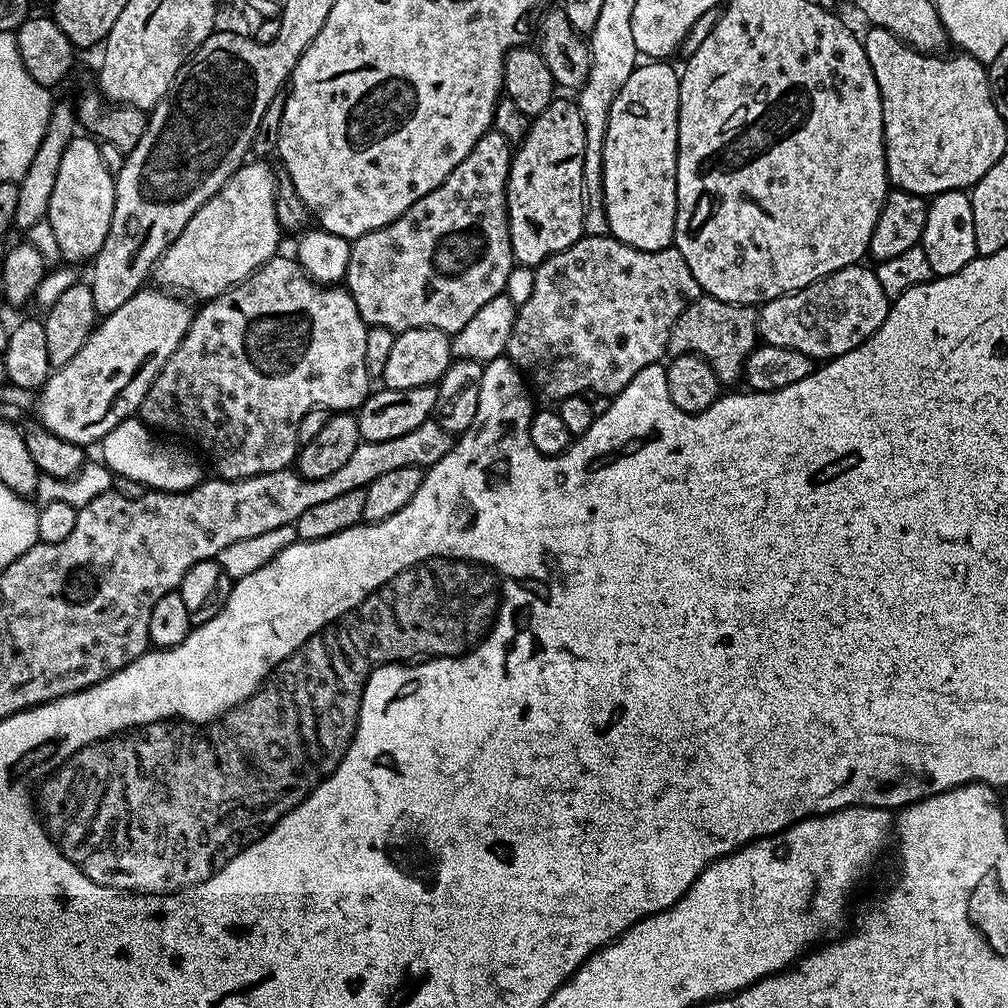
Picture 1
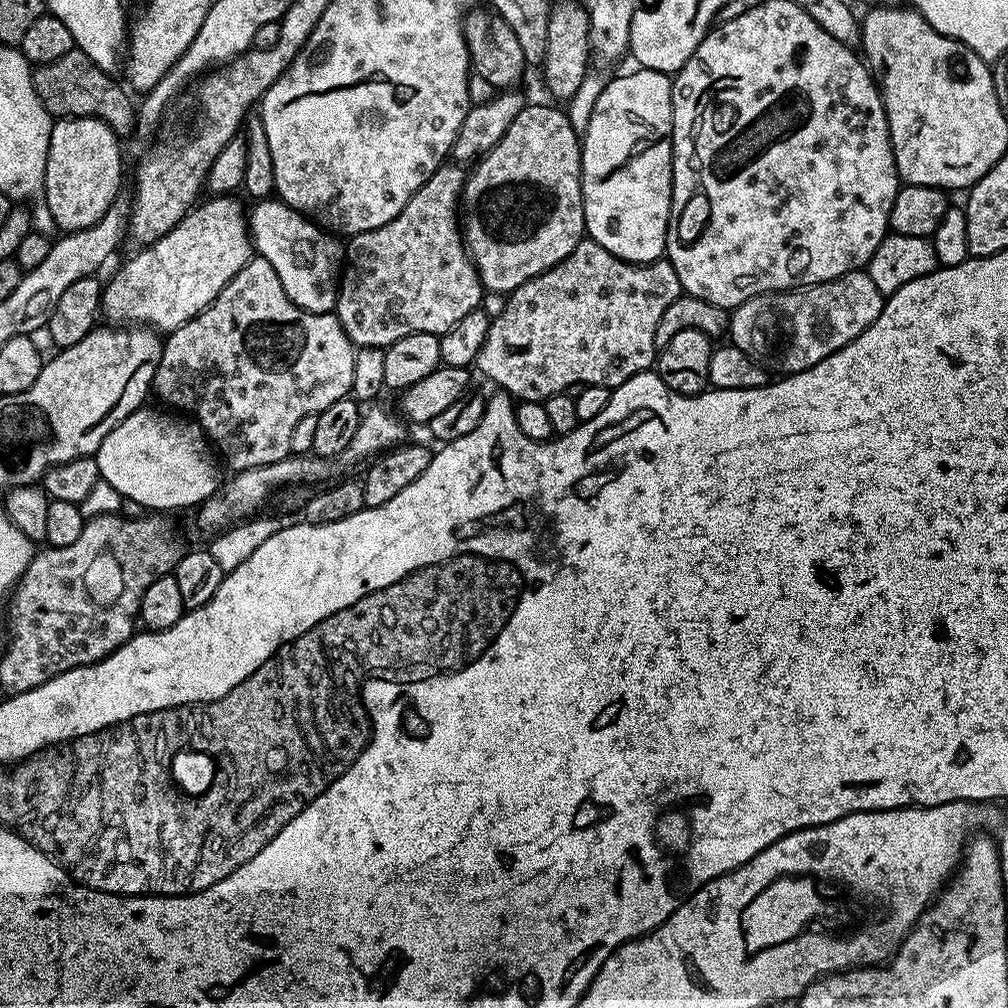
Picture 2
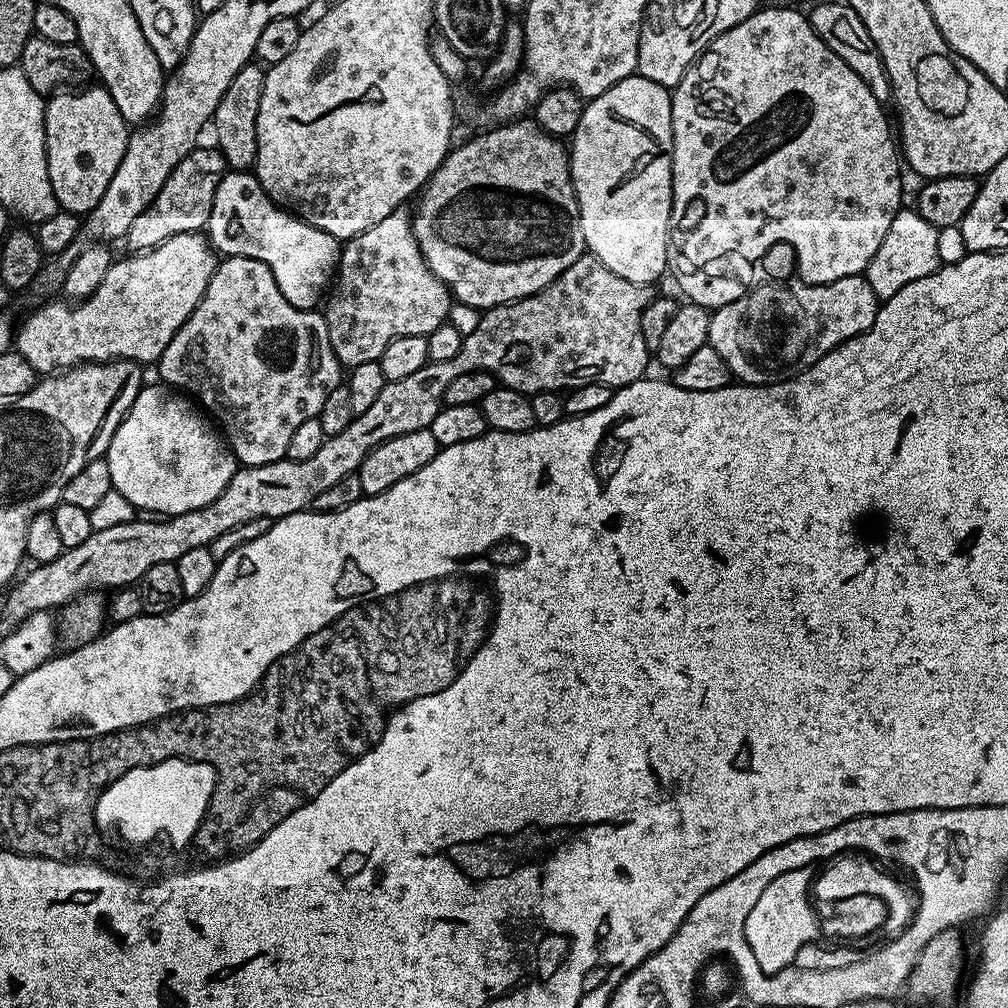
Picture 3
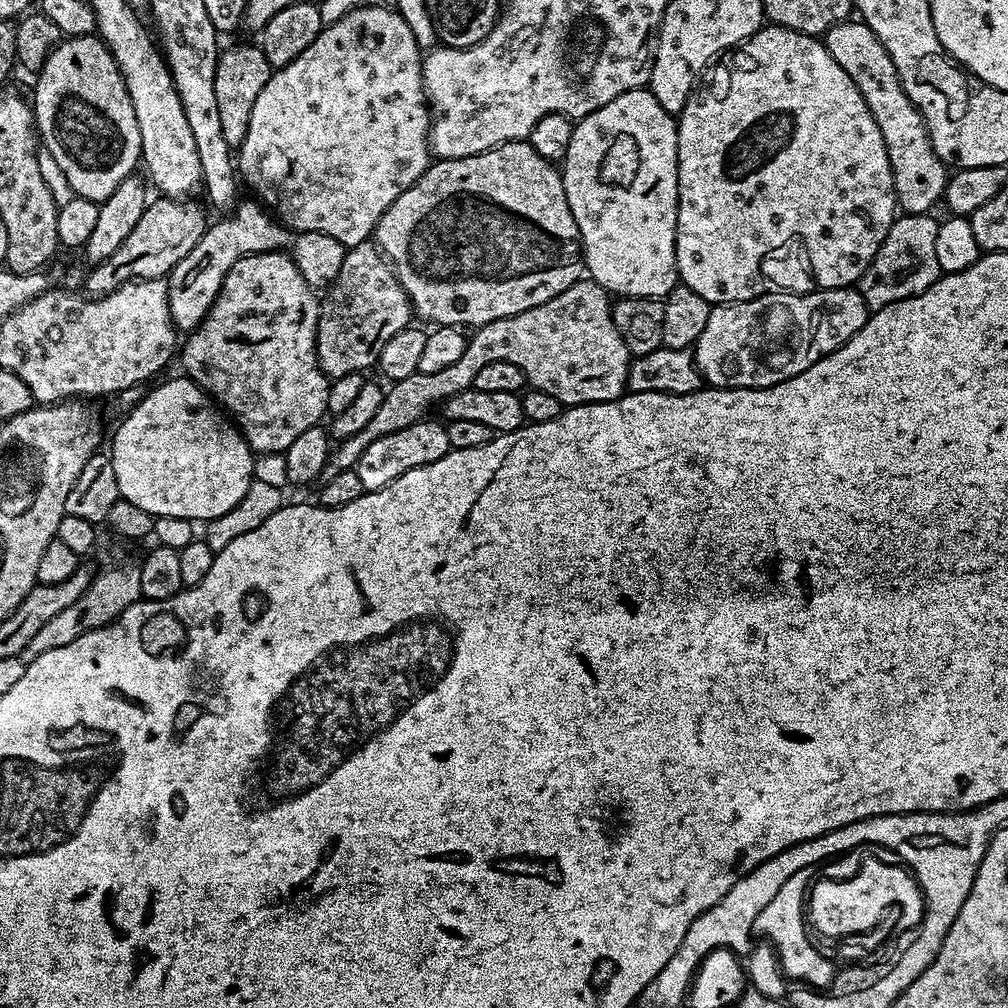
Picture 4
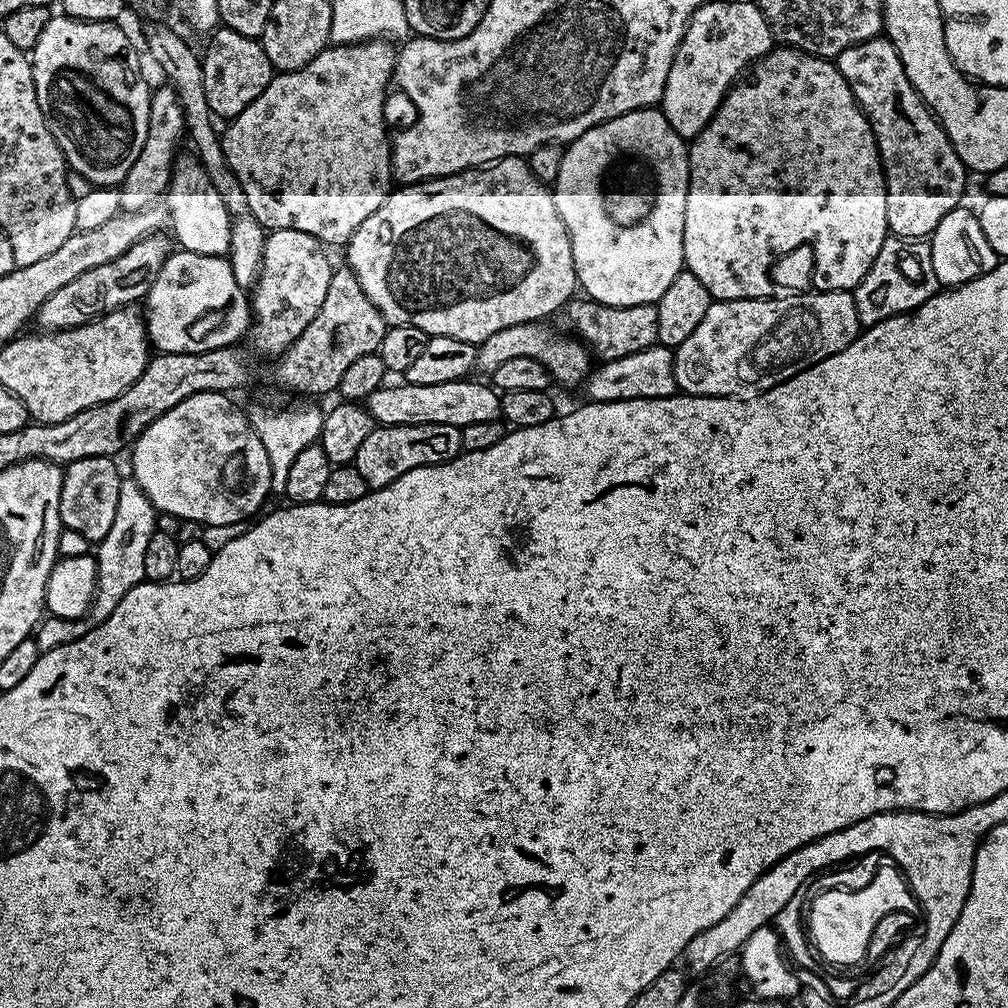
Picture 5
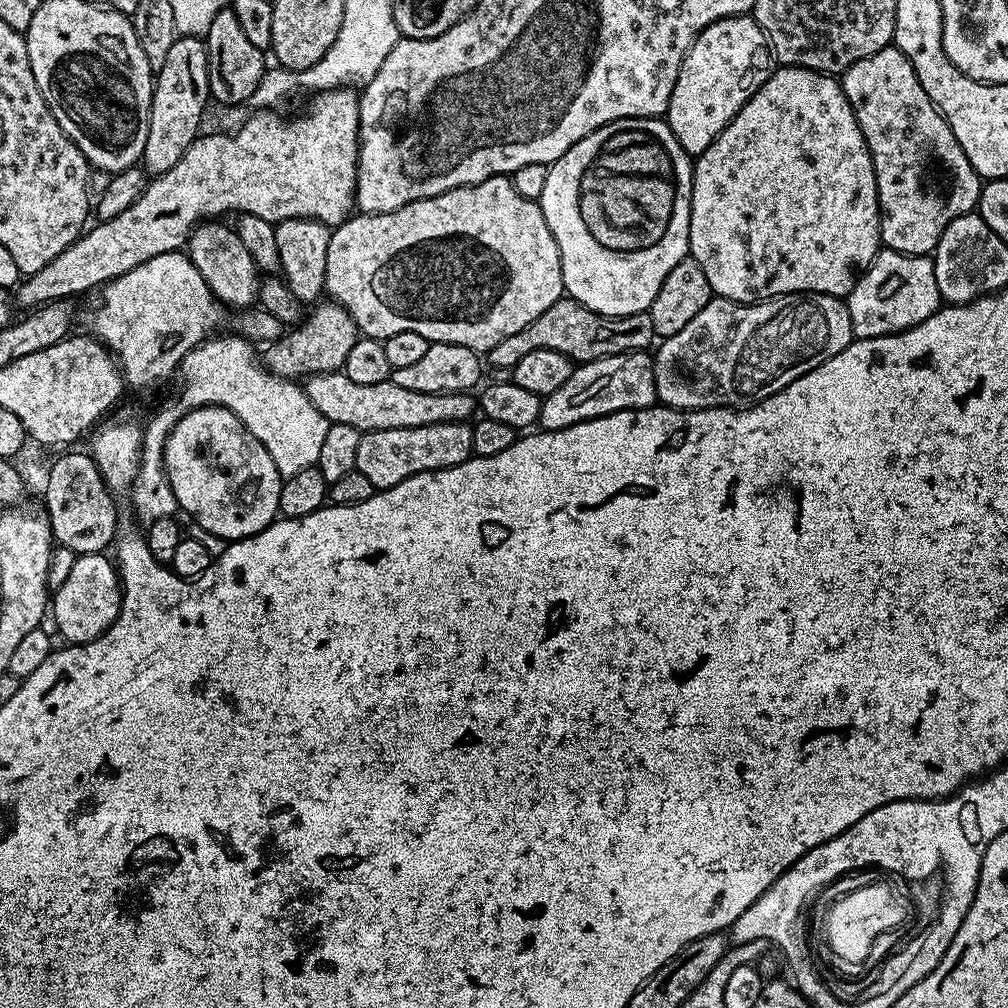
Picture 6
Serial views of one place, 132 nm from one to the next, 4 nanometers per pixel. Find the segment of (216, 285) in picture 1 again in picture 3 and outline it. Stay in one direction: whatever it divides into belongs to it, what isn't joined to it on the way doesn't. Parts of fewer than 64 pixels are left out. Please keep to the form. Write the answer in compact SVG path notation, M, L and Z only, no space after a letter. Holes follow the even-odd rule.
M200 232L180 234L157 248L149 248L128 254L125 260L117 259L110 266L102 286L94 290L89 300L76 303L44 304L36 308L24 320L24 325L14 332L14 348L34 366L37 374L59 374L78 364L107 362L110 360L134 360L141 366L155 365L166 350L170 338L190 318L190 314L204 297L206 286L218 263L217 253L208 242L207 235Z

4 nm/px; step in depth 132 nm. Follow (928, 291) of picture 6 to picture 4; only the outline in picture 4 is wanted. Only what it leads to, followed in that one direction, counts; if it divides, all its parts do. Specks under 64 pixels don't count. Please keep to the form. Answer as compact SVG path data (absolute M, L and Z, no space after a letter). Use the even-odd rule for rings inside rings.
M932 214L914 216L897 215L890 230L870 266L858 281L858 291L870 310L885 308L902 298L922 294L942 273L938 266L938 253L934 251L934 242L938 242L940 220Z

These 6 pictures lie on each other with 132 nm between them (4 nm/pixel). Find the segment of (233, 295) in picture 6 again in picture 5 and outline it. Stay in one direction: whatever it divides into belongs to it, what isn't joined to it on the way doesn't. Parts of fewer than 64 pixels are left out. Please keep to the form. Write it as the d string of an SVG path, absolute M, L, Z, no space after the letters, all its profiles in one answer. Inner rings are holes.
M181 155L172 165L172 181L166 193L166 216L170 221L171 235L183 251L207 256L227 257L230 246L232 216L222 202L222 194L214 190L206 170L195 155Z

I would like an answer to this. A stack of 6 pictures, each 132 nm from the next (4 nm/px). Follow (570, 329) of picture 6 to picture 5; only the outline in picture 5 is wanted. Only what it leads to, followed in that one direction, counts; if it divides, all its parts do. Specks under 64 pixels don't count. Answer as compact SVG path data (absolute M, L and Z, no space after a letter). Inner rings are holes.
M573 298L564 305L563 316L577 332L573 333L604 362L626 358L626 354L638 354L638 350L646 350L658 341L658 310L655 304L606 306L597 300Z

